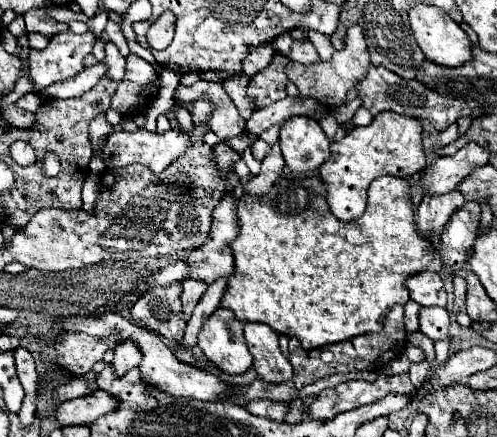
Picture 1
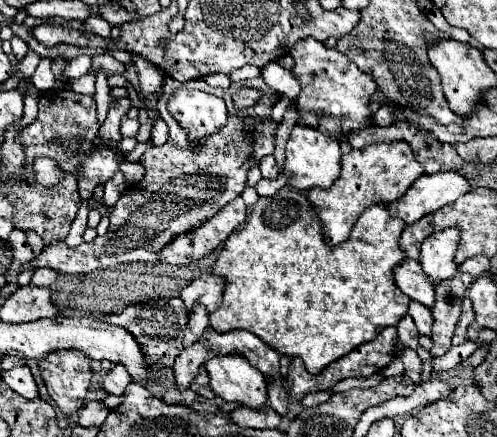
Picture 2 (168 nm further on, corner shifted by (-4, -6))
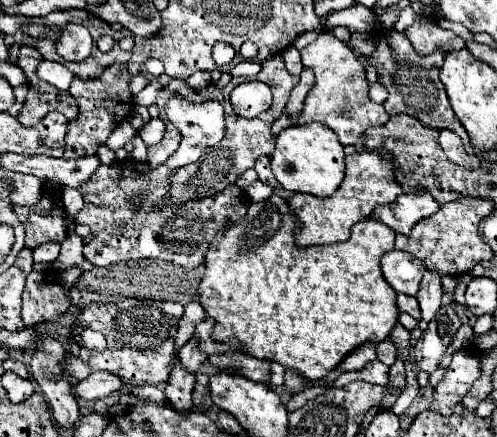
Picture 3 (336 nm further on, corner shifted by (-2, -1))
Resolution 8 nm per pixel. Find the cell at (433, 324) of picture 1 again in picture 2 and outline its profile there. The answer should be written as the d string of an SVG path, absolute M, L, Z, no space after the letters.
M411 302L407 314L411 314L411 318L413 318L413 322L415 322L419 334L423 334L423 336L431 336L433 320L431 320L431 310L429 310L429 308L425 308L423 304Z

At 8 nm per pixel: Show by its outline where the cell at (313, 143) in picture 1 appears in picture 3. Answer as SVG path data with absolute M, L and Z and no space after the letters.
M323 123L287 127L277 135L275 153L271 155L271 169L283 189L293 193L309 193L323 199L333 195L345 177L343 145Z

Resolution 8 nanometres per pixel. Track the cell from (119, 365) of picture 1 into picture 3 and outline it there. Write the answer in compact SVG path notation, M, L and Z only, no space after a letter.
M107 371L93 373L75 385L75 395L77 399L83 399L83 401L97 401L101 397L107 397L119 391L121 383L123 381L117 375L109 375Z

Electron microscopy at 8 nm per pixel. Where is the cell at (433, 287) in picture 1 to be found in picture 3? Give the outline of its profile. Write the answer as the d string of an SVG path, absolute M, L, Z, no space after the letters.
M389 251L381 259L381 271L385 281L397 291L405 295L417 295L421 275L425 273L425 263L421 259L405 253L405 251Z

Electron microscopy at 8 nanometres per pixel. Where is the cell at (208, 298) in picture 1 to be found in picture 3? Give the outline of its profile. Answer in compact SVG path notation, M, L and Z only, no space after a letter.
M177 363L169 375L165 397L177 411L181 411L185 415L191 413L191 409L193 409L193 403L191 403L193 385L195 385L195 375L187 373L183 369L183 365Z

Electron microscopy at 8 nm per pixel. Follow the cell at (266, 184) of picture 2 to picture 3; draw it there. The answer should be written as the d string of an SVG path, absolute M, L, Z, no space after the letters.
M255 181L247 187L247 195L251 197L251 201L265 201L269 199L269 195L273 195L273 189L261 181Z

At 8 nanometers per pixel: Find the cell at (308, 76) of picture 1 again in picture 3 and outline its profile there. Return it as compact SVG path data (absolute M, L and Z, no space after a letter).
M325 31L321 33L313 43L309 43L305 49L301 49L303 65L315 71L315 85L309 91L303 111L299 115L299 123L319 121L333 129L343 145L355 145L355 141L375 125L385 125L389 121L387 111L383 105L373 103L367 97L369 83L365 69L353 49L349 49L343 41L339 41L333 33Z

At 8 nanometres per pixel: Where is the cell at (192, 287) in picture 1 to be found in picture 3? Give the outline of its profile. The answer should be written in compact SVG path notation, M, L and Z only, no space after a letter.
M191 339L191 341L185 343L183 349L179 351L179 361L181 361L181 365L185 367L185 371L189 371L189 373L197 373L199 365L201 365L203 361L207 361L207 355L201 353L201 351L197 349L197 341Z

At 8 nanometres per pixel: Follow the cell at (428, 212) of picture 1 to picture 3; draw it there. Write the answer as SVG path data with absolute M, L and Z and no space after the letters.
M427 271L423 275L421 287L417 291L417 301L419 301L419 307L421 307L421 319L419 319L421 331L427 329L429 321L433 321L437 311L441 309L441 297L443 297L441 275L435 273L435 271Z

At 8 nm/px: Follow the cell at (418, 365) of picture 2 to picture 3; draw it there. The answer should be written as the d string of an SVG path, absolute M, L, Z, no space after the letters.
M397 323L395 329L391 331L391 341L395 343L395 347L397 347L397 351L399 351L399 357L401 357L401 359L407 359L409 349L411 349L411 345L409 345L409 331L403 329L403 327Z

